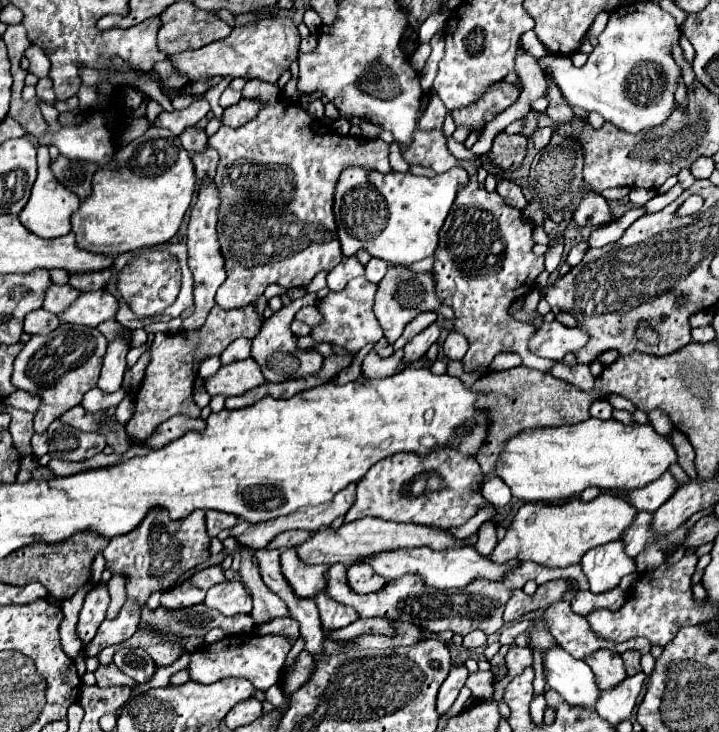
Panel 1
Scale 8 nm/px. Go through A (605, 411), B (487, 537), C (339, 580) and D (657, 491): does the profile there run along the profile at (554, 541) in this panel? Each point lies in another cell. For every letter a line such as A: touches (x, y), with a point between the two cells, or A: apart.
A: apart
B: touches (494, 548)
C: touches (547, 566)
D: touches (626, 501)

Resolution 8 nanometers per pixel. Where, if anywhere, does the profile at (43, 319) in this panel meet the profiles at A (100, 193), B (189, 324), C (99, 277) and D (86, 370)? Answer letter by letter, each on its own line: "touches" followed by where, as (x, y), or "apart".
A: apart
B: apart
C: apart
D: touches (47, 333)

